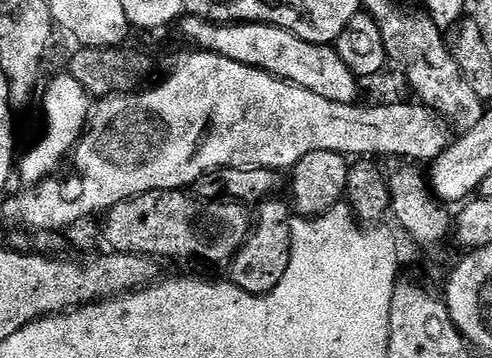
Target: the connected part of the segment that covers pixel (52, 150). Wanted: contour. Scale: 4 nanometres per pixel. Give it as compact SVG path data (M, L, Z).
M67 74L56 76L43 89L42 100L44 96L44 133L40 136L40 141L29 150L28 153L21 155L18 160L18 176L28 180L24 182L38 182L43 178L50 176L57 171L56 167L60 163L65 163L69 152L75 147L80 133L83 131L84 125L87 123L88 110L90 107L90 97L86 90L82 90L82 86L78 86L78 82L74 82L74 78Z

